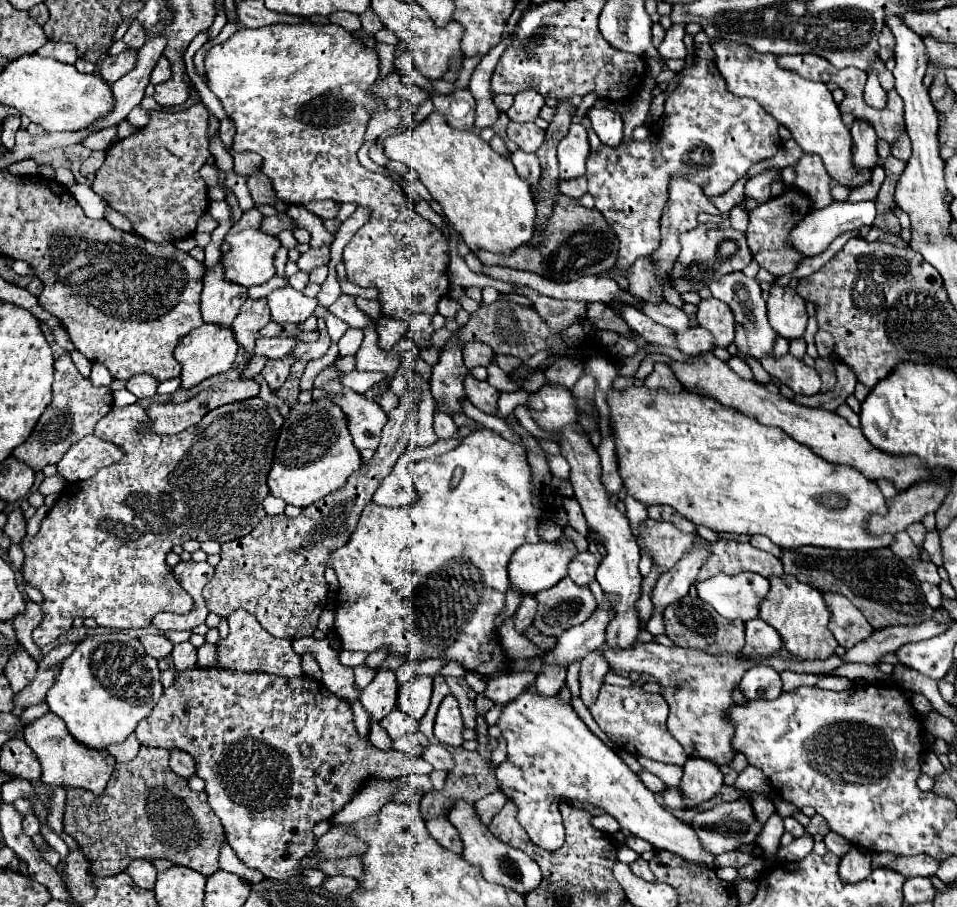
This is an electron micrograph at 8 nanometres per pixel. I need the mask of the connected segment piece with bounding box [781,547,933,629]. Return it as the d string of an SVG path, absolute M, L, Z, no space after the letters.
M803 547L799 551L783 549L781 563L787 575L797 575L797 579L803 583L847 597L865 615L873 629L921 623L931 619L933 607L927 605L919 579L915 577L913 569L903 559L899 559L891 549L873 551L837 551L817 547Z

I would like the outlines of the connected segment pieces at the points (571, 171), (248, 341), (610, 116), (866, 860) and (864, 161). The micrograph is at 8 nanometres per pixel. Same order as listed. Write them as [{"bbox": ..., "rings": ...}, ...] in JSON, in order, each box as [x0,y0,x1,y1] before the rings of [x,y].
[{"bbox":[557,123,589,181],"rings":[[[573,123],[569,133],[561,139],[557,147],[559,157],[559,181],[575,179],[585,175],[585,163],[589,157],[587,129],[579,123]]]},{"bbox":[233,299,271,353],"rings":[[[247,299],[241,305],[241,311],[237,313],[237,319],[233,321],[235,339],[239,345],[243,345],[245,353],[253,353],[255,347],[255,333],[265,327],[271,321],[267,299]]]},{"bbox":[587,107,623,147],"rings":[[[591,107],[587,111],[587,117],[591,119],[593,131],[599,135],[601,143],[609,145],[609,147],[617,147],[621,137],[623,137],[623,119],[619,113],[615,113],[613,109],[605,107],[605,109],[595,109]]]},{"bbox":[839,845,871,883],"rings":[[[853,845],[839,863],[839,877],[843,883],[859,883],[871,875],[871,853]]]},{"bbox":[851,121,877,169],"rings":[[[855,121],[851,127],[851,153],[855,169],[873,169],[877,165],[877,135],[865,121]]]}]

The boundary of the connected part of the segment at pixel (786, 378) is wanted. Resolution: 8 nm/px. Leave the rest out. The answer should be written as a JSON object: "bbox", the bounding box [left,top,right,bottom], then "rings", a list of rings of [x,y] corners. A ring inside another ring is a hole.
{"bbox":[761,353,821,395],"rings":[[[789,353],[783,359],[767,356],[761,359],[761,365],[765,367],[767,373],[783,379],[783,383],[789,385],[799,395],[815,395],[821,391],[821,377],[817,375],[817,371],[805,365],[803,361],[797,361]],[[781,369],[783,369],[783,375],[781,375]]]}

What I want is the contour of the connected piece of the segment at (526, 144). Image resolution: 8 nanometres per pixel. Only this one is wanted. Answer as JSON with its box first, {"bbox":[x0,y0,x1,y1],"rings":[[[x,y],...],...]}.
{"bbox":[507,121,545,153],"rings":[[[509,121],[507,137],[511,141],[515,141],[519,145],[519,149],[535,153],[539,149],[539,145],[543,143],[545,131],[539,129],[535,123],[513,123],[513,121]]]}

